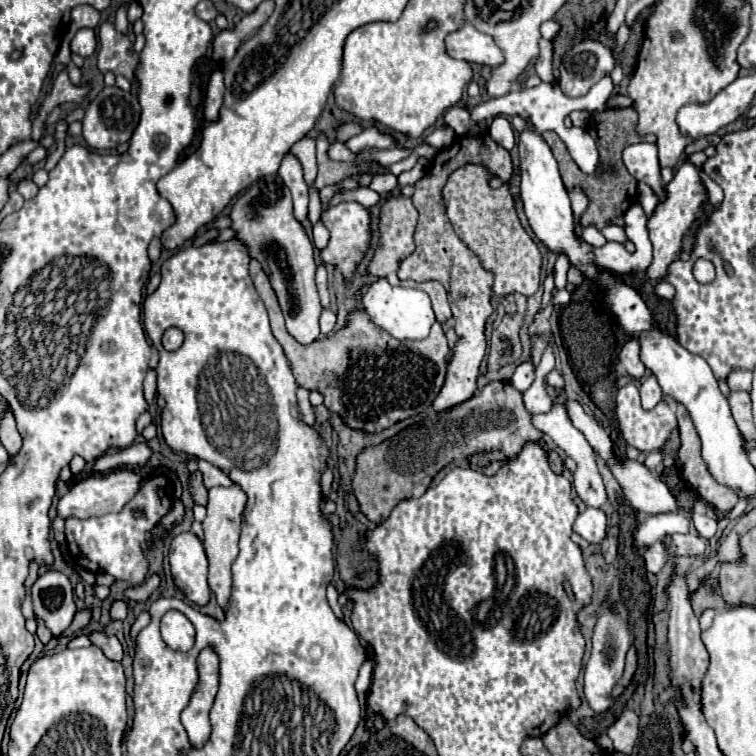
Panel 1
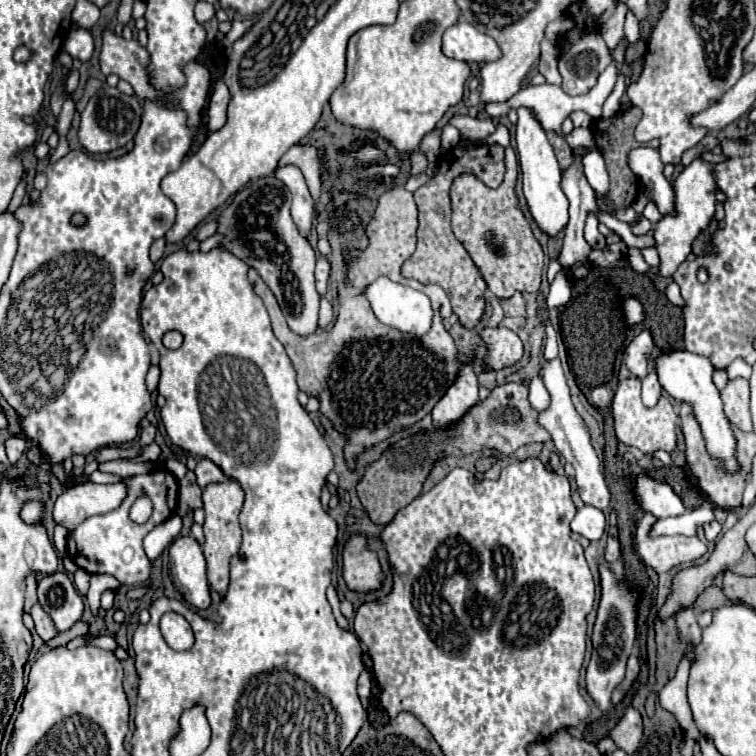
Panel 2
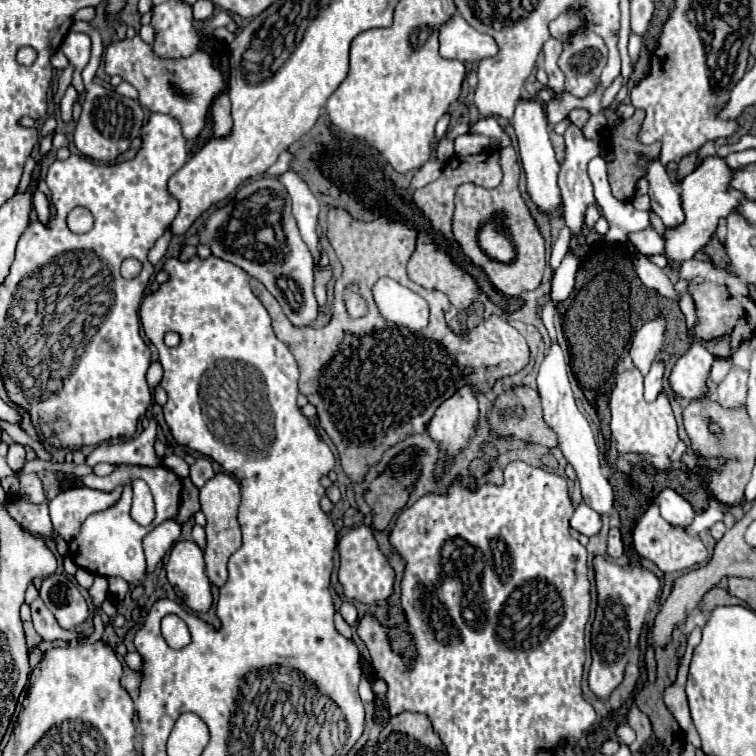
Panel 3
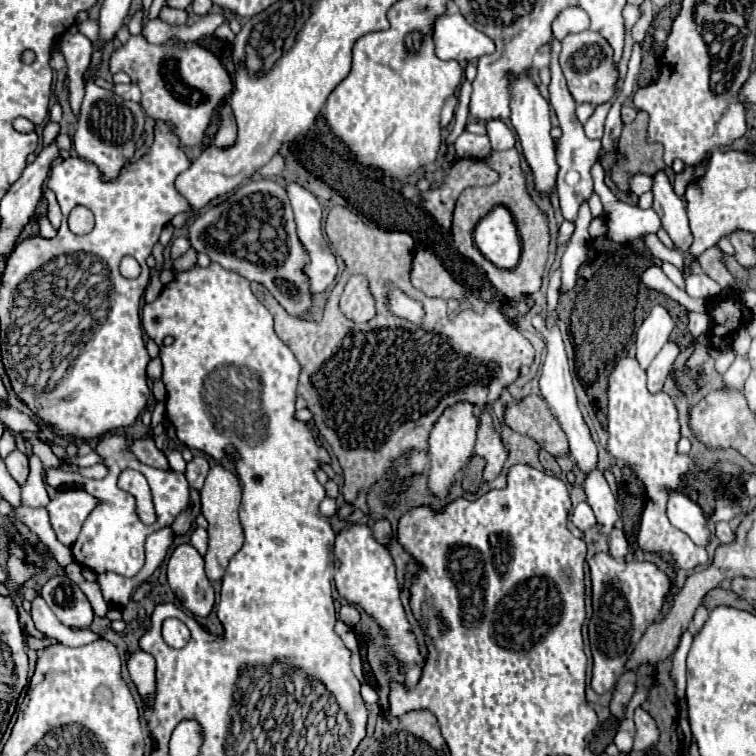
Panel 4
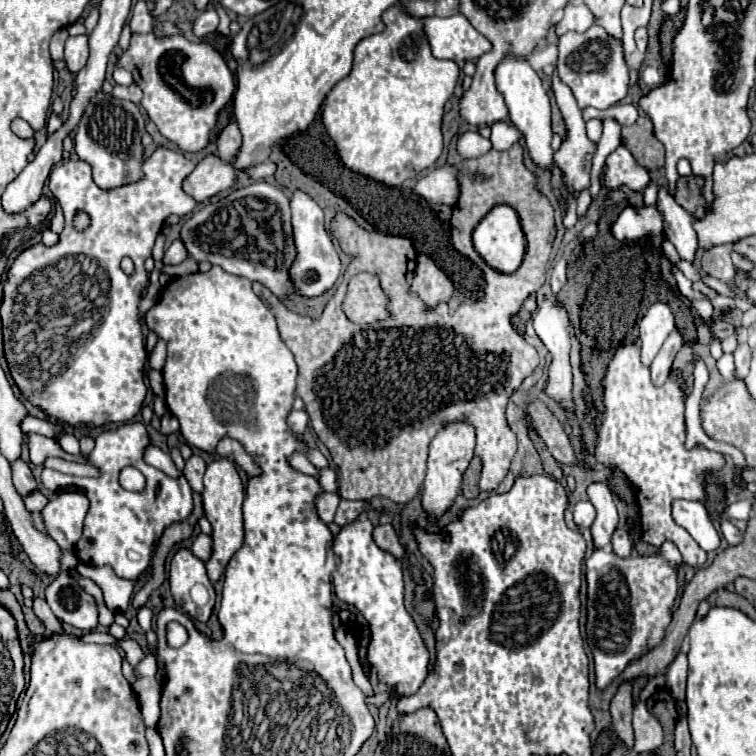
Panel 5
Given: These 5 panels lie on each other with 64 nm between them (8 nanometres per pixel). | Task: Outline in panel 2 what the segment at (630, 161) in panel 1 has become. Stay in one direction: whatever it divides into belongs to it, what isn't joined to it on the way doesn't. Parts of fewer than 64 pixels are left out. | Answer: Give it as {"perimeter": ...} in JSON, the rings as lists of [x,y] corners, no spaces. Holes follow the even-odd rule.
{"perimeter":[[[638,146],[632,152],[628,152],[628,166],[636,174],[636,178],[644,184],[646,194],[650,200],[656,202],[658,210],[662,214],[674,212],[674,190],[672,184],[664,178],[660,162],[660,154],[656,148]]]}

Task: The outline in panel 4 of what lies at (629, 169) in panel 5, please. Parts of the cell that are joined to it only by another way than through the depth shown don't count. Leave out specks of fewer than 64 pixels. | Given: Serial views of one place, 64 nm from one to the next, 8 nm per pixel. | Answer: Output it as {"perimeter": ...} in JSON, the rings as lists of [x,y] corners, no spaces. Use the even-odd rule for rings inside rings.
{"perimeter":[[[636,174],[630,178],[630,184],[633,186],[633,193],[642,195],[652,188],[652,176],[646,174]]]}

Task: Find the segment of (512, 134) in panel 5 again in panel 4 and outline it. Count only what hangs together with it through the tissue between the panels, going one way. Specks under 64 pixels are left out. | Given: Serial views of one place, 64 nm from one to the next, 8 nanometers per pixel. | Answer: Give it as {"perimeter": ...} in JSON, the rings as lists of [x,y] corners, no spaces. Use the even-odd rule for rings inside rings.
{"perimeter":[[[488,120],[484,126],[486,126],[486,134],[488,134],[490,142],[492,142],[492,150],[512,148],[514,134],[502,120]]]}

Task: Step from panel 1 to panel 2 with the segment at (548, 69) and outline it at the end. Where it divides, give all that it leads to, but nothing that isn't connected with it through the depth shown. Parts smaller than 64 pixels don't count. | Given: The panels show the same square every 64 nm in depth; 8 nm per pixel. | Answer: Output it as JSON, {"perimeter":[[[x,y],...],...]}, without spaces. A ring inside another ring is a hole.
{"perimeter":[[[542,40],[542,54],[538,62],[538,72],[546,78],[548,84],[560,84],[560,72],[558,72],[558,44],[550,40]]]}

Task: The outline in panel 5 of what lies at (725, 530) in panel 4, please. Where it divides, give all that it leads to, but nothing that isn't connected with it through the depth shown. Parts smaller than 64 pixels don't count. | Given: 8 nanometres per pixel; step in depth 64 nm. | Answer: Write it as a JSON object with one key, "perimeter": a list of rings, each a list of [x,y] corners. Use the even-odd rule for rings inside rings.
{"perimeter":[[[720,520],[720,530],[722,530],[722,538],[724,538],[730,546],[734,546],[734,544],[738,544],[738,542],[742,540],[742,532],[738,532],[738,530],[732,526],[730,520]]]}

